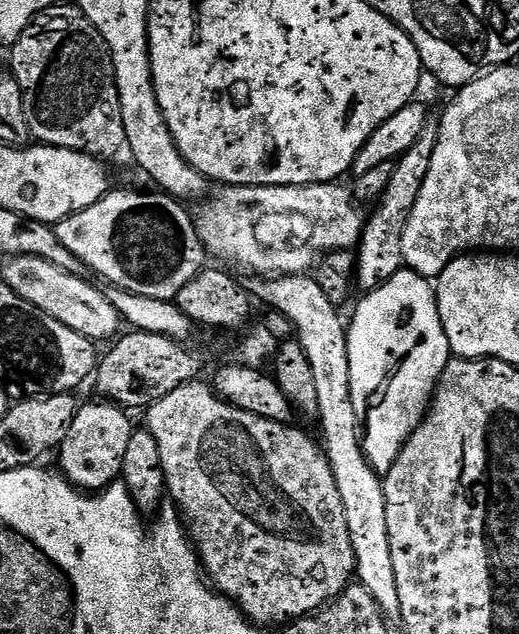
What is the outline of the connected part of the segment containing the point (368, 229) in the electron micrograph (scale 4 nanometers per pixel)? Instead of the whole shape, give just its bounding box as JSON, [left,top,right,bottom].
[355,113,440,292]

